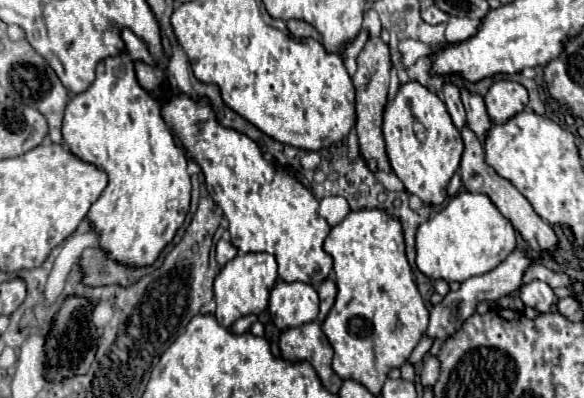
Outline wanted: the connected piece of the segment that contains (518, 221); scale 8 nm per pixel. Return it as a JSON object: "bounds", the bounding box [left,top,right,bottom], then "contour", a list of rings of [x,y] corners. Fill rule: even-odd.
{"bounds":[461,124,557,252],"contour":[[[465,124],[461,128],[461,136],[463,136],[463,142],[465,142],[465,152],[463,152],[463,158],[461,158],[461,180],[463,180],[463,186],[469,190],[469,192],[481,192],[481,194],[487,194],[493,204],[499,208],[499,212],[513,224],[513,228],[525,238],[525,242],[535,250],[535,252],[553,252],[557,248],[557,236],[555,232],[551,230],[551,226],[547,222],[543,222],[535,210],[531,208],[531,204],[525,200],[525,196],[519,194],[519,190],[505,178],[501,178],[489,164],[485,164],[485,152],[483,152],[483,146],[481,146],[481,140],[477,138],[477,134]]]}

